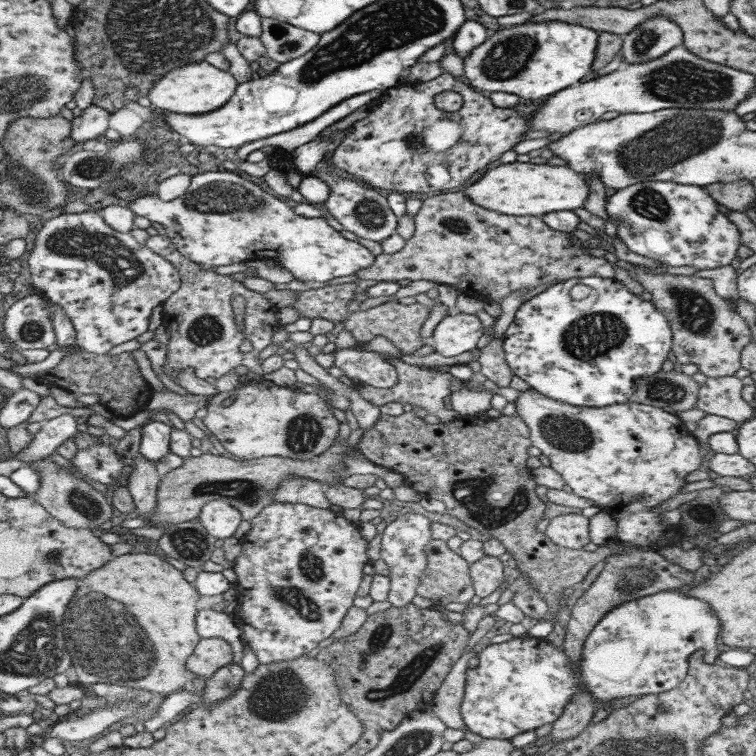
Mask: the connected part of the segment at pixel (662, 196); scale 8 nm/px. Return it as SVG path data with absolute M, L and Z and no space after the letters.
M638 182L626 186L607 198L606 220L616 226L617 238L620 238L633 254L661 262L672 267L691 267L696 271L722 269L732 262L737 262L740 248L740 231L738 225L732 223L726 213L720 212L718 203L702 186L682 185L674 182Z

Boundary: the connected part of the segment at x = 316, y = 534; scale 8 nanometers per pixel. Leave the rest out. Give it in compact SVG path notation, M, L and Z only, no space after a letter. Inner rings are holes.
M274 502L268 504L266 508L258 513L256 518L251 521L251 529L240 541L242 548L242 557L235 559L230 565L237 574L237 580L234 587L238 590L238 602L240 613L233 618L236 626L242 630L243 641L254 651L260 664L272 664L283 662L284 660L297 659L302 655L308 655L313 649L318 647L319 643L329 637L333 637L334 632L341 626L342 620L346 617L348 610L353 607L354 598L357 595L363 576L362 570L366 564L371 563L366 555L368 550L368 541L360 535L358 523L349 521L342 514L331 511L330 509L320 509L313 506Z

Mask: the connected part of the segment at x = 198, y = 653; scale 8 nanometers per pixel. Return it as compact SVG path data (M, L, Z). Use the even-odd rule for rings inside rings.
M202 638L189 656L187 670L207 681L220 668L233 663L232 646L222 638Z

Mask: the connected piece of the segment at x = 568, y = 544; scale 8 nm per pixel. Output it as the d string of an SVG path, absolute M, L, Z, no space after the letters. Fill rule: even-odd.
M582 513L556 516L551 518L545 533L554 544L580 552L590 544L589 518Z

